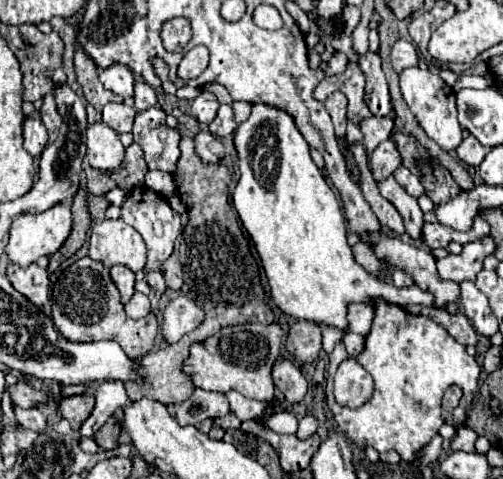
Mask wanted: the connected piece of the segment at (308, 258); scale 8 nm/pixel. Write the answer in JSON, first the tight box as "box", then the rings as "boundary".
{"box":[232,104,434,328],"boundary":[[[252,104],[250,118],[242,122],[234,134],[234,146],[238,152],[240,180],[232,192],[232,202],[262,258],[268,284],[272,290],[272,300],[284,314],[298,320],[312,320],[320,326],[346,328],[348,326],[346,310],[350,302],[368,304],[372,298],[382,296],[384,300],[402,306],[406,304],[422,304],[430,308],[434,306],[432,292],[420,290],[416,284],[396,288],[388,280],[382,282],[380,278],[374,278],[370,272],[366,272],[360,264],[356,264],[352,250],[346,242],[346,222],[338,206],[336,194],[326,184],[322,172],[314,164],[310,156],[310,146],[306,144],[304,136],[300,134],[298,126],[294,124],[288,112],[270,104]]]}

